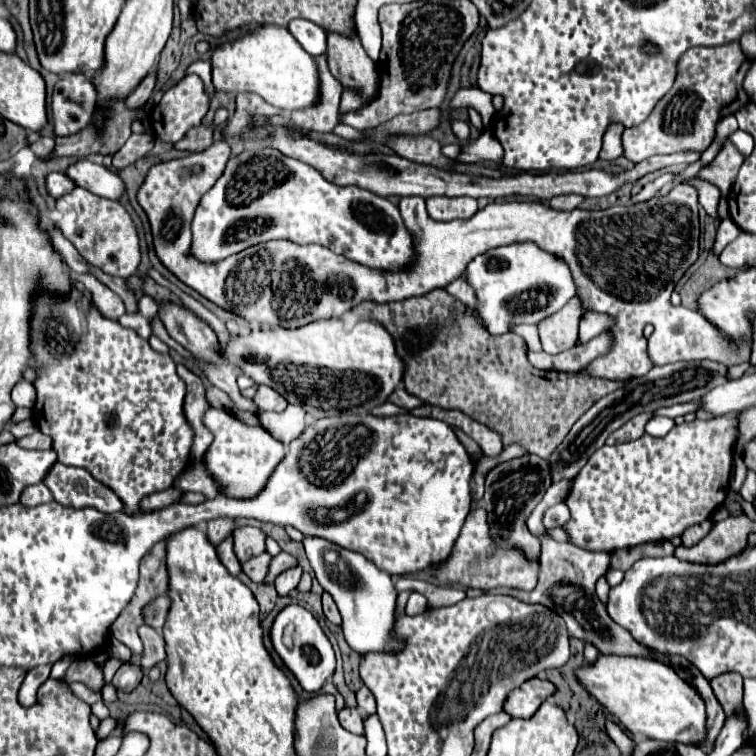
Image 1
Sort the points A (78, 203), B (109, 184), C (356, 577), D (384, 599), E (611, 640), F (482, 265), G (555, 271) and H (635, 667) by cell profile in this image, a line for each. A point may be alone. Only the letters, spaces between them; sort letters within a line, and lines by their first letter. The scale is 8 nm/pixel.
A
B
C D
E
F G
H

